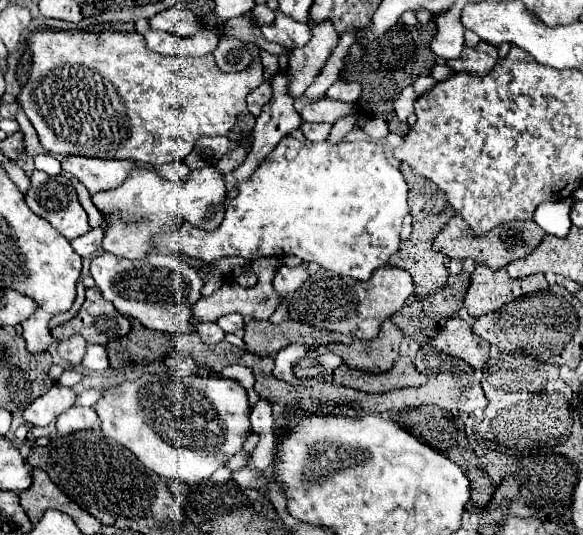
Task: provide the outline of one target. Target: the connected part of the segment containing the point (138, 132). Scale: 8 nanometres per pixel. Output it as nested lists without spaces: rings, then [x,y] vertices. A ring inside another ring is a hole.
[[[38,29],[28,39],[30,51],[30,79],[18,93],[16,101],[34,125],[40,143],[46,151],[58,155],[82,155],[98,159],[130,159],[138,163],[170,163],[182,161],[198,137],[226,135],[236,117],[246,113],[246,95],[264,82],[260,49],[249,43],[253,56],[251,64],[243,71],[222,73],[216,69],[214,57],[172,57],[146,47],[140,33],[122,31],[56,31]]]

